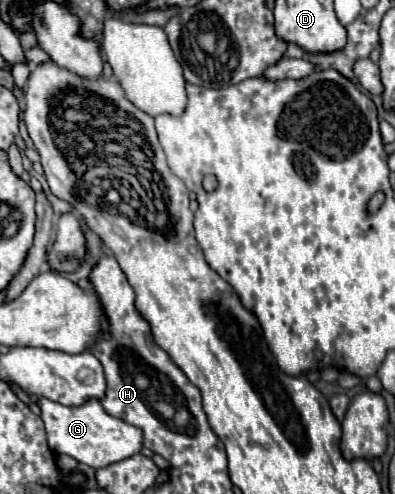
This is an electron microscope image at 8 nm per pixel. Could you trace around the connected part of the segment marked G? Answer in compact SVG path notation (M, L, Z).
M41 398L39 406L41 406L41 420L47 430L49 448L55 454L67 454L67 456L75 458L77 462L83 462L91 468L105 468L113 462L139 454L143 448L141 428L131 426L131 424L123 422L121 418L109 416L103 410L101 402L97 402L97 400L91 400L79 408L69 408L59 402Z

